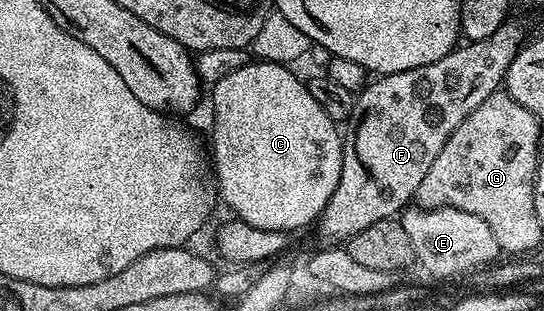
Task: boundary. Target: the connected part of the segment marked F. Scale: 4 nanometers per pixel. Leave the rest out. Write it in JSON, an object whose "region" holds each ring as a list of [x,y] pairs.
{"region":[[[506,22],[490,37],[462,43],[439,58],[439,62],[431,62],[431,66],[415,66],[415,70],[377,76],[374,84],[373,81],[366,83],[355,100],[353,133],[347,136],[341,150],[339,186],[335,194],[331,194],[316,225],[322,249],[344,245],[355,234],[359,234],[359,230],[367,230],[367,226],[375,226],[375,222],[380,220],[394,219],[416,197],[419,182],[423,182],[427,170],[431,170],[431,162],[435,162],[439,150],[447,146],[447,138],[451,138],[459,122],[463,122],[463,118],[467,118],[475,106],[482,104],[492,92],[504,85],[507,70],[526,39],[527,32],[519,25]]]}

